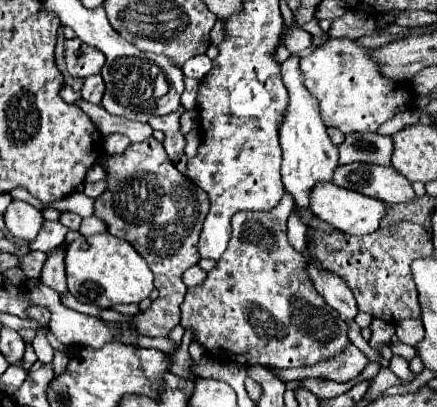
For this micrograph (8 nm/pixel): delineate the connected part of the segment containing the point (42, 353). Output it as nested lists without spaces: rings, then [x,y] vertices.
[[[38,327],[38,329],[36,329],[36,337],[34,337],[34,341],[32,341],[34,351],[36,351],[36,357],[38,357],[42,363],[50,363],[52,357],[54,357],[54,349],[52,349],[48,337],[46,337],[46,331],[48,331],[46,327]]]

